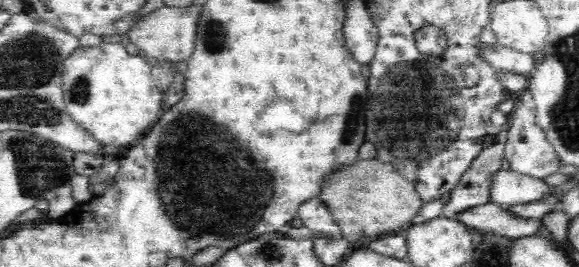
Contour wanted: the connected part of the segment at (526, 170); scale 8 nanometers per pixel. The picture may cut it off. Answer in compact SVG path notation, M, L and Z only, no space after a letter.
M516 97L515 107L509 116L506 142L504 145L503 158L508 161L509 169L523 176L528 176L537 180L555 173L560 163L556 158L556 152L545 139L544 133L534 123L534 114L530 102L523 102Z

